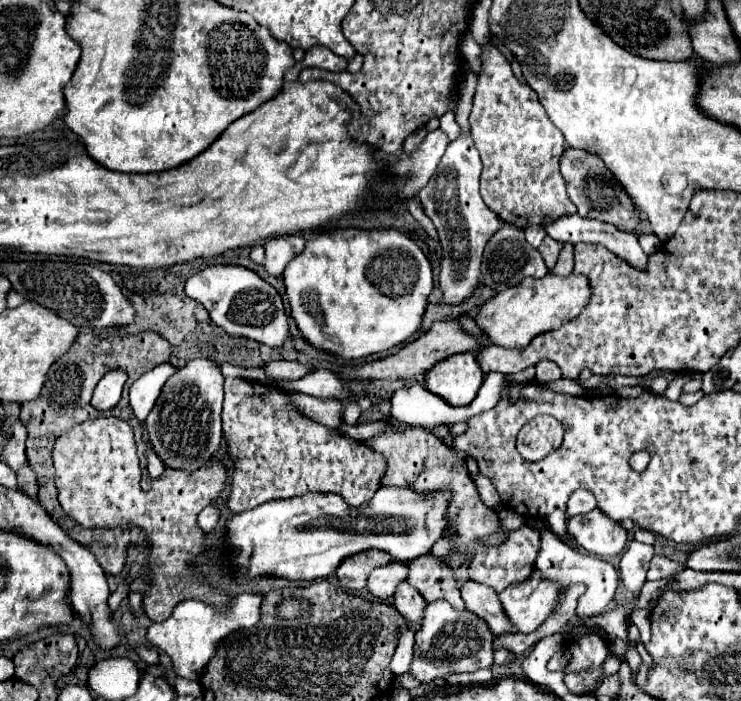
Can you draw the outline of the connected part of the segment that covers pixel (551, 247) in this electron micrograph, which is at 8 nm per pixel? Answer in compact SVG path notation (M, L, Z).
M547 236L547 238L541 242L539 252L541 252L541 256L543 256L543 260L545 260L545 264L547 264L549 268L553 268L553 266L555 266L555 262L557 262L557 258L559 258L559 254L561 254L563 246L565 246L563 242L553 240L551 236Z

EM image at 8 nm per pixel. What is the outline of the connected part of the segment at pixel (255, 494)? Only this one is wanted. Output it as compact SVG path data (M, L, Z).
M225 378L223 432L235 460L233 490L227 500L233 512L307 492L335 492L343 496L349 506L361 506L379 490L385 468L383 456L367 452L359 440L343 438L335 434L335 430L307 420L269 384Z

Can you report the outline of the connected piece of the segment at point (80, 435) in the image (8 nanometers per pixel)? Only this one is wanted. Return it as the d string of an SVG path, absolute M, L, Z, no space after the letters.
M99 416L81 424L75 424L73 428L65 430L59 440L55 440L53 446L53 464L55 464L55 486L59 490L59 502L65 510L65 514L75 520L77 524L91 528L91 526L105 526L105 528L115 528L115 526L139 526L147 540L149 540L149 554L145 560L145 574L137 576L131 582L131 592L141 592L143 594L143 606L153 622L163 622L171 616L173 608L189 598L201 600L209 604L211 608L219 612L227 612L231 606L231 592L213 586L205 578L199 576L197 572L197 558L207 554L207 534L199 528L197 516L199 512L213 500L219 498L221 490L225 488L229 468L219 460L211 458L205 466L197 468L195 472L185 472L185 470L175 470L175 468L165 468L165 472L153 480L151 490L143 492L139 488L139 458L137 448L135 448L135 438L131 426L115 416Z

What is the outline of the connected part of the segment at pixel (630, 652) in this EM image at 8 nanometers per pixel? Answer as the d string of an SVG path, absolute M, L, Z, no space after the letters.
M630 644L628 646L624 658L630 666L631 674L633 674L633 676L637 676L637 672L639 672L639 668L641 668L641 657L635 645Z

